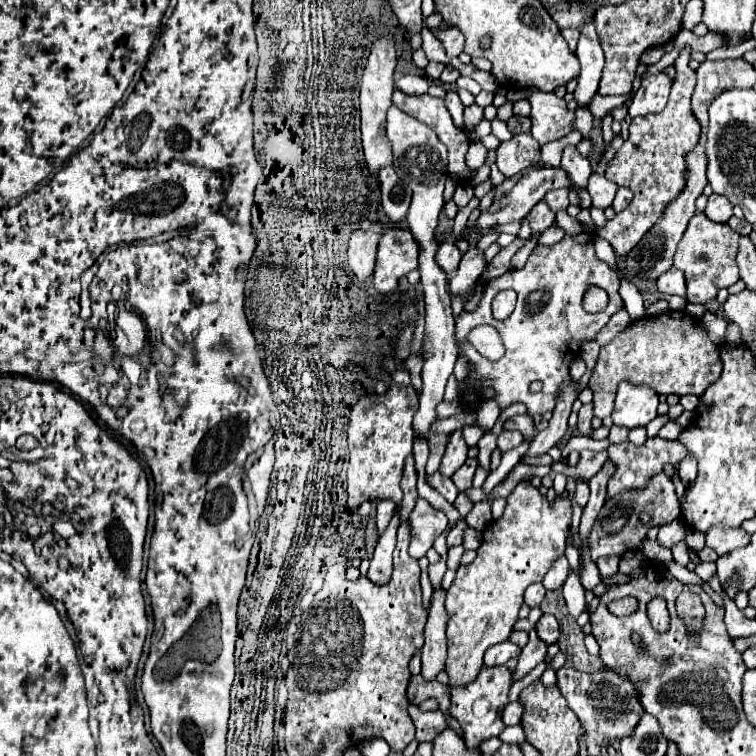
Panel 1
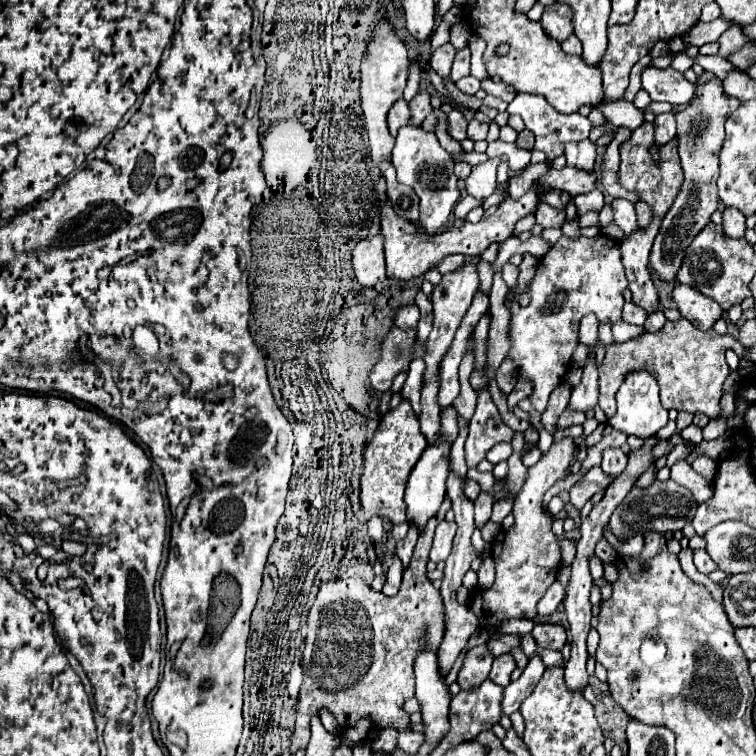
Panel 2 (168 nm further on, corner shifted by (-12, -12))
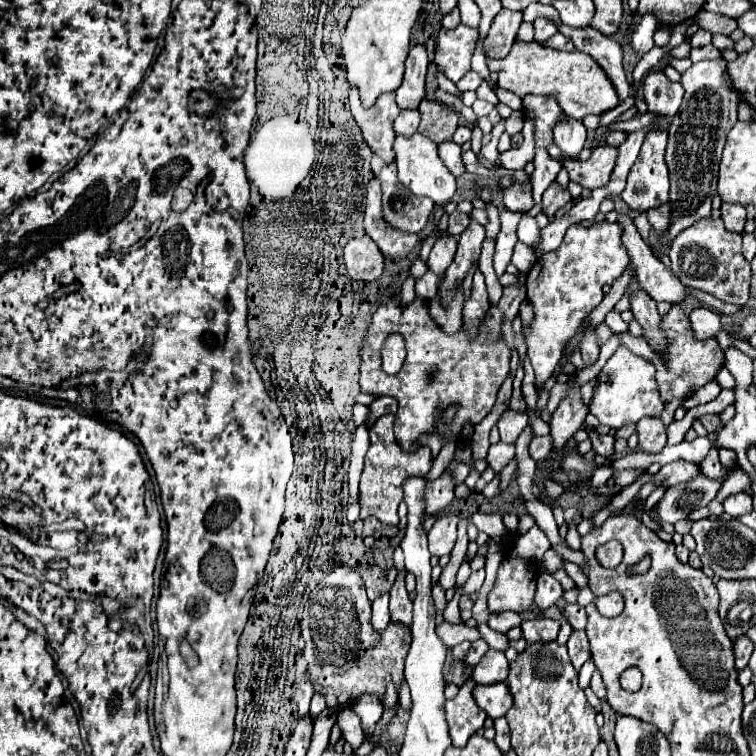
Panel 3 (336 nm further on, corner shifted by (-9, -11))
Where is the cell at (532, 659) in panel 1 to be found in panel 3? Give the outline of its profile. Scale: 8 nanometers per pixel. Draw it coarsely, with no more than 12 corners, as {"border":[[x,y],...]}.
{"border":[[505,683],[475,685],[473,699],[497,719],[507,713],[513,697]]}

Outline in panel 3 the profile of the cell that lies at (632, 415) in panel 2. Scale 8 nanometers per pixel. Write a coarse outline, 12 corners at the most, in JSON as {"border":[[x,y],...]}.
{"border":[[617,347],[589,403],[619,429],[659,417],[655,367]]}

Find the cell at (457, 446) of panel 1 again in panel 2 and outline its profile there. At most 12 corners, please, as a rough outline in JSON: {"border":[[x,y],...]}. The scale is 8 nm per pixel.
{"border":[[484,370],[470,384],[478,406],[466,438],[466,464],[476,468],[498,442],[512,442],[488,390]]}

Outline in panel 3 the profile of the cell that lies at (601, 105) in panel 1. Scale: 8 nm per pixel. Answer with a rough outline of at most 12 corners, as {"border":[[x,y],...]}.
{"border":[[701,9],[697,25],[709,33],[729,35],[737,21],[727,15]]}

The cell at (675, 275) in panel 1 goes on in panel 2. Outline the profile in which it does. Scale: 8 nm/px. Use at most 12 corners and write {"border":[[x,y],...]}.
{"border":[[676,282],[672,300],[696,328],[722,316],[712,300]]}

